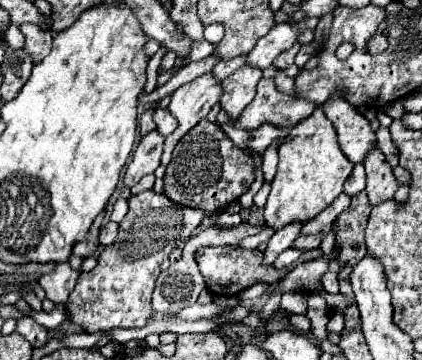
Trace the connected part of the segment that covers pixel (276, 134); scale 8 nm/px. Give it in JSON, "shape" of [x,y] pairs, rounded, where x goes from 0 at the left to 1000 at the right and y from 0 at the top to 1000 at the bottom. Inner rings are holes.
{"shape":[[[621,347],[621,353],[611,353],[611,358],[602,358],[597,364],[597,381],[602,381],[602,392],[592,397],[592,419],[616,419],[616,425],[626,425],[626,414],[645,397],[645,392],[654,392],[654,386],[673,386],[678,375],[687,375],[687,364],[664,364],[664,358],[654,358],[649,347]]]}

